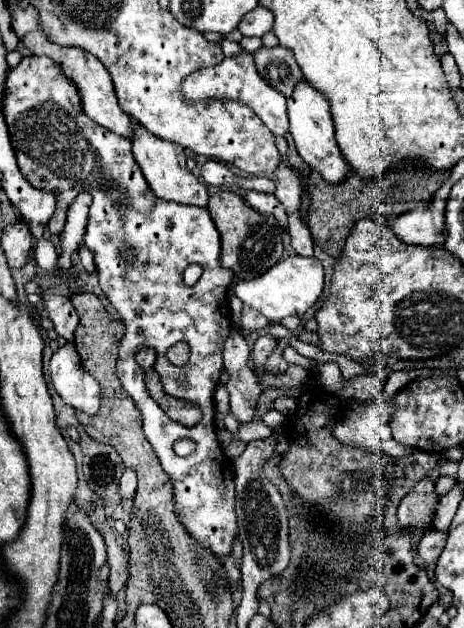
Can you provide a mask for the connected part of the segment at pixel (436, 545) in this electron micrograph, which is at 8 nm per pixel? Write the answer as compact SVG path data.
M426 530L418 542L418 560L422 560L422 564L430 564L436 562L440 558L440 552L444 550L448 532L438 532L438 530Z

